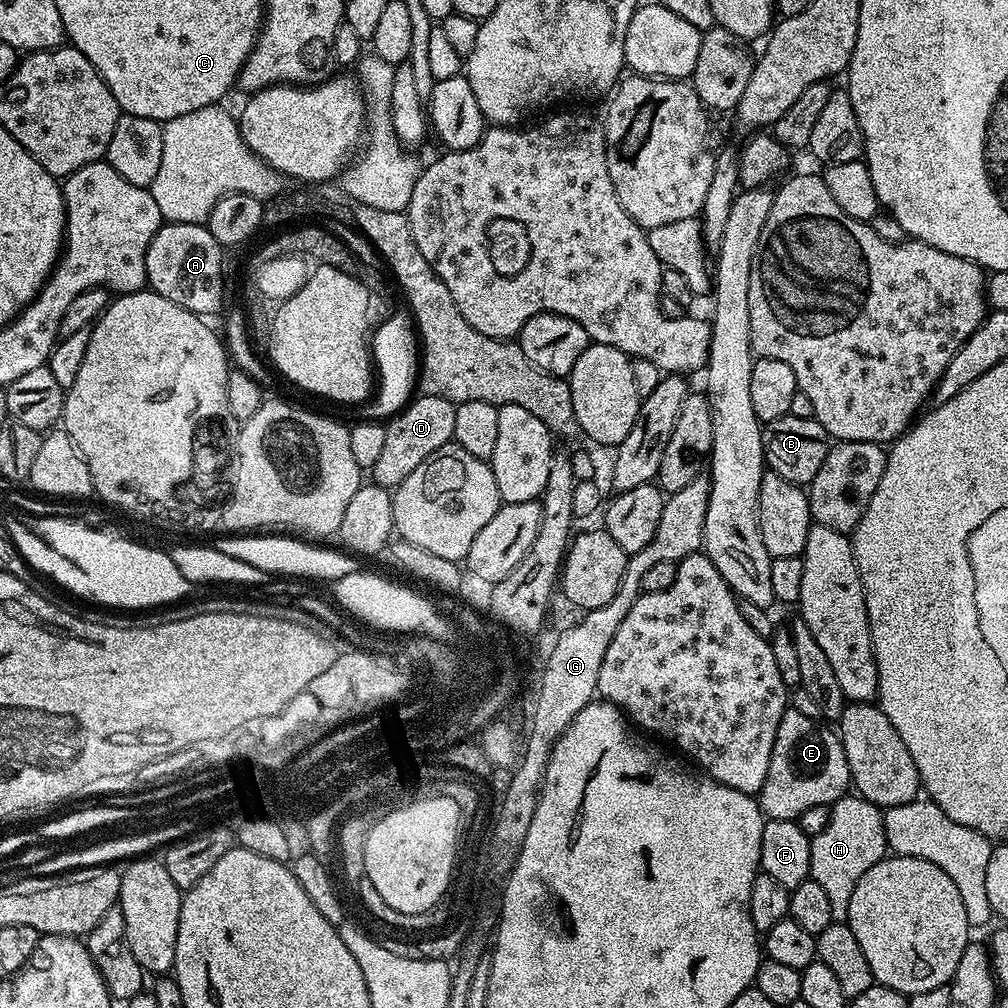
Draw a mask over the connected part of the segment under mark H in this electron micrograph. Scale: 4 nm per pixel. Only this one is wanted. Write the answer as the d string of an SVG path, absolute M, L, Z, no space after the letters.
M845 794L830 806L830 822L818 835L811 837L811 874L810 878L818 882L818 886L829 897L831 918L833 923L845 923L849 914L850 897L854 894L854 887L859 878L870 870L887 855L888 847L885 842L885 828L883 811L876 804L859 794Z

